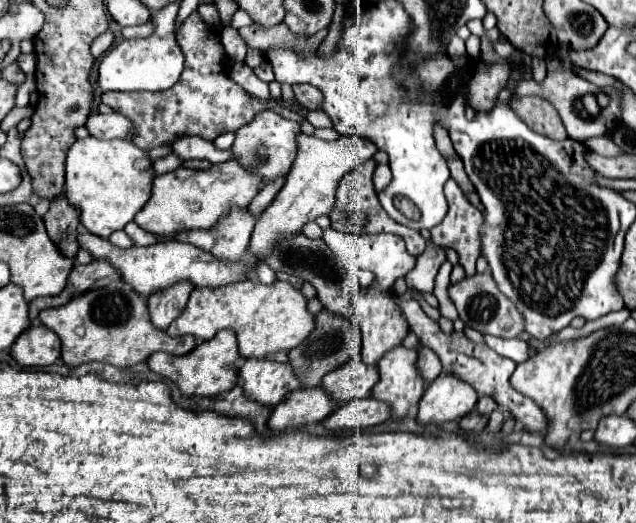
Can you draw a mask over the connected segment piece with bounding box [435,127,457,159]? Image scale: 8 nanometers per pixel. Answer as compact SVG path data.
M435 127L435 141L437 141L437 149L439 149L439 153L441 153L445 159L449 159L449 157L457 157L455 151L453 151L449 133L447 133L443 127Z

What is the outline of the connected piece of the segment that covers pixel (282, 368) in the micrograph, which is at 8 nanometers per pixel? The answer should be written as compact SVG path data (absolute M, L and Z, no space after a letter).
M247 359L239 369L239 383L247 397L269 407L275 407L287 393L301 387L289 363L269 359Z

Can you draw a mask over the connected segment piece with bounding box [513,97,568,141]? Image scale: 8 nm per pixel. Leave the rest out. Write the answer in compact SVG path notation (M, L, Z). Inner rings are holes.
M517 97L513 99L513 109L533 131L557 141L568 137L557 110L547 101L539 97Z

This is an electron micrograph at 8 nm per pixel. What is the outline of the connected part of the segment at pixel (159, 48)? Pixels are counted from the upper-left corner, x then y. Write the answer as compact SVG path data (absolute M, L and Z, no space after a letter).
M169 3L153 15L153 33L139 39L125 39L109 49L99 65L101 91L165 91L177 83L183 71L183 51L175 39L179 3Z

